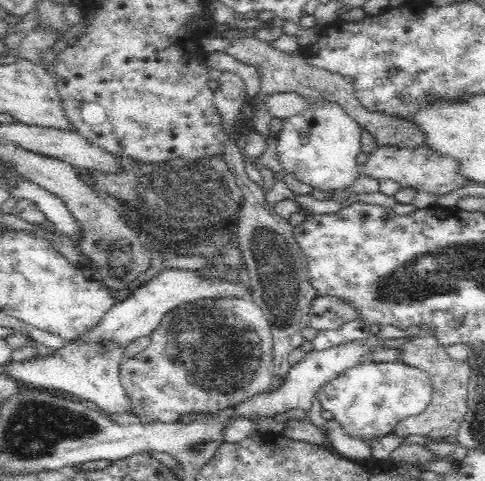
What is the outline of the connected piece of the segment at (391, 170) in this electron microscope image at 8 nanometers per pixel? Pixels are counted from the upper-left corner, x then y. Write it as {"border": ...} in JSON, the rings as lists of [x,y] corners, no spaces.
{"border":[[[422,144],[413,149],[402,149],[398,147],[378,146],[377,149],[368,154],[364,166],[358,166],[358,176],[372,176],[378,180],[394,180],[401,188],[414,187],[418,191],[429,192],[436,197],[457,191],[468,181],[456,173],[454,159],[440,157],[428,146]]]}

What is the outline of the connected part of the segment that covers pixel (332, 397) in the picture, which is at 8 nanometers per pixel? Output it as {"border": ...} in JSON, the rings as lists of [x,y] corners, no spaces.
{"border":[[[362,362],[352,368],[346,368],[340,376],[322,384],[316,394],[322,410],[332,413],[346,433],[359,438],[368,444],[392,433],[394,426],[410,416],[424,412],[433,398],[433,386],[423,370],[408,366],[403,362]]]}

